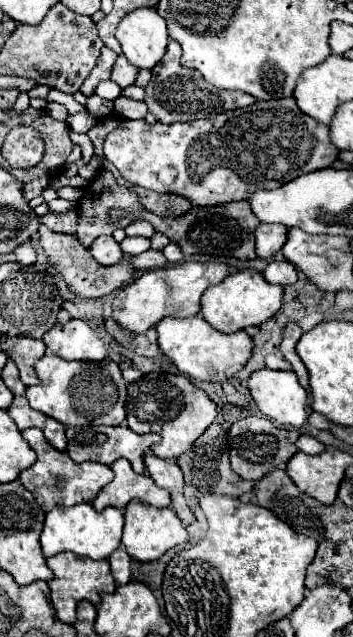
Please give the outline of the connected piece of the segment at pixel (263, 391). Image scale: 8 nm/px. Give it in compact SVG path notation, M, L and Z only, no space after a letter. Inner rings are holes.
M257 370L251 374L249 382L247 382L253 400L257 402L257 408L275 424L279 426L291 426L297 430L303 430L307 424L307 392L305 388L297 382L297 374L291 370Z

